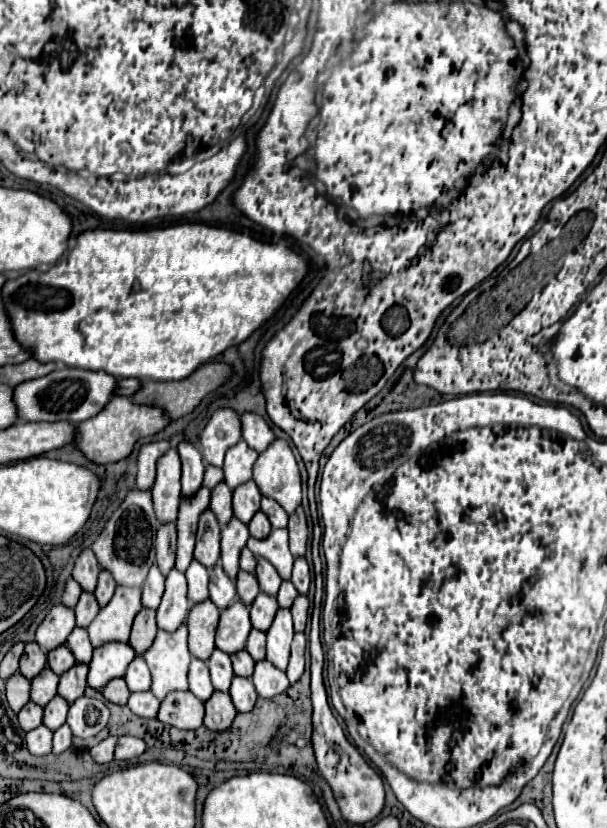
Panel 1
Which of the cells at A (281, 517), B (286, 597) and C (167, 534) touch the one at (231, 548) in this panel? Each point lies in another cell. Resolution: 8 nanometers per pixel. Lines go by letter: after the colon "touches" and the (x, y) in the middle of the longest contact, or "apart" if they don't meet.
A: apart
B: apart
C: apart

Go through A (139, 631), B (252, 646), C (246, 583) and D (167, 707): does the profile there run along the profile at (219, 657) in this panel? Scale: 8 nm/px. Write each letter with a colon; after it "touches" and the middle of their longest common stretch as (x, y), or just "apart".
A: apart
B: apart
C: apart
D: apart

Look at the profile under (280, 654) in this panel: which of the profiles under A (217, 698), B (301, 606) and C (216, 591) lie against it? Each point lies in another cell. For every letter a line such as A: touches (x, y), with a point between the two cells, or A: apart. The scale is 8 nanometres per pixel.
A: apart
B: touches (292, 620)
C: apart

